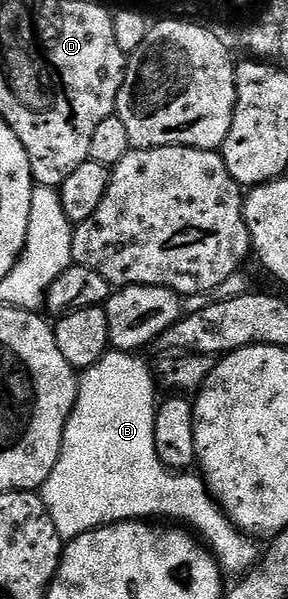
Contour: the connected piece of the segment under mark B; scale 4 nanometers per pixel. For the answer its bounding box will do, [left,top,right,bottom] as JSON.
[39,350,259,573]

